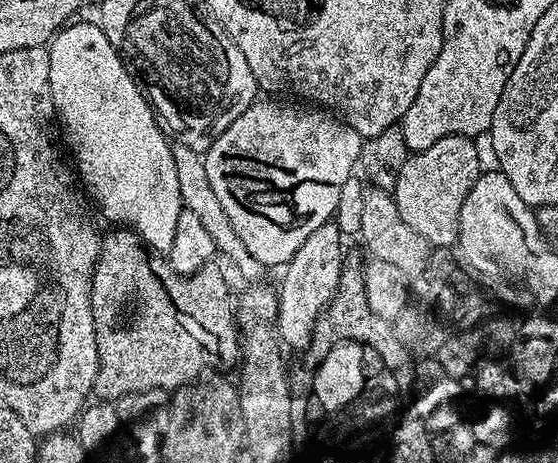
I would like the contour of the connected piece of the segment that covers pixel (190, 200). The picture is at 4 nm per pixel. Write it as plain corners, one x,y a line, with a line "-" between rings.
178,142
172,143
171,153
173,154
173,166
177,166
177,186
181,186
183,207
193,210
193,214
197,214
197,218
213,238
216,253
223,255
224,252
235,263
236,270
247,279
245,281
258,281
262,277
259,275
265,272
264,265
259,264
257,258
253,258
253,254
249,254
249,250
245,250
245,242
241,242
241,238
237,238
237,230
233,230
233,222
229,222
229,214
225,214
225,209
217,199
217,194
213,194
213,186
209,186
209,174
205,174
204,153
189,150
189,146

